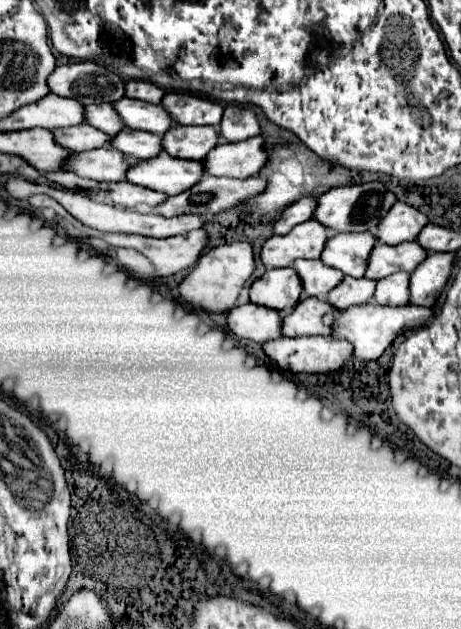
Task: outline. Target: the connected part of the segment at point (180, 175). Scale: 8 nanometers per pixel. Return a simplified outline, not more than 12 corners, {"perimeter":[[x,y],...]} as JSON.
{"perimeter":[[160,153],[134,165],[128,181],[166,195],[192,189],[202,161]]}

